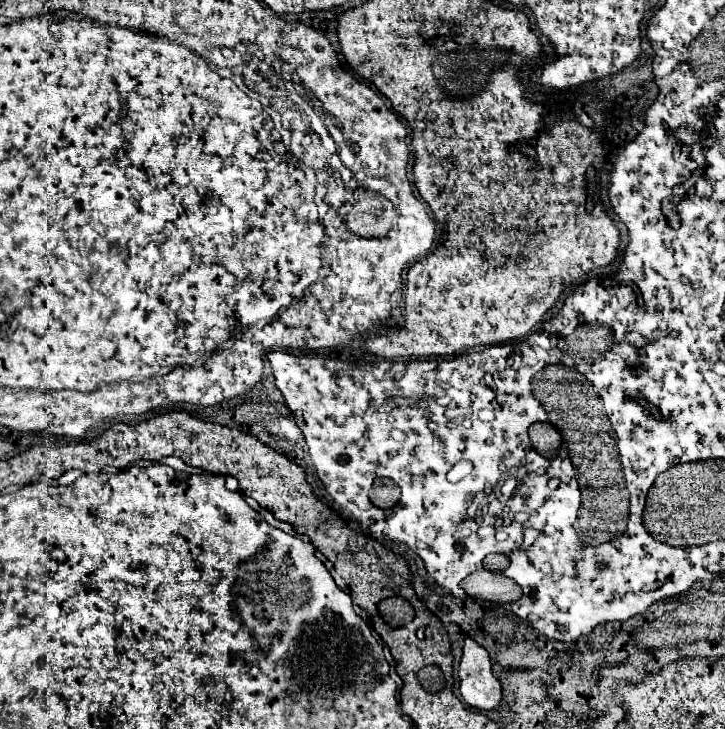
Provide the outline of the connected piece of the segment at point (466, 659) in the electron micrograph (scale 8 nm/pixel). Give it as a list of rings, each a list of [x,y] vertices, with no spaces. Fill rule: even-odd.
[[[466,638],[462,652],[458,676],[464,702],[478,710],[494,710],[502,702],[502,686],[492,674],[488,652],[472,638]]]

